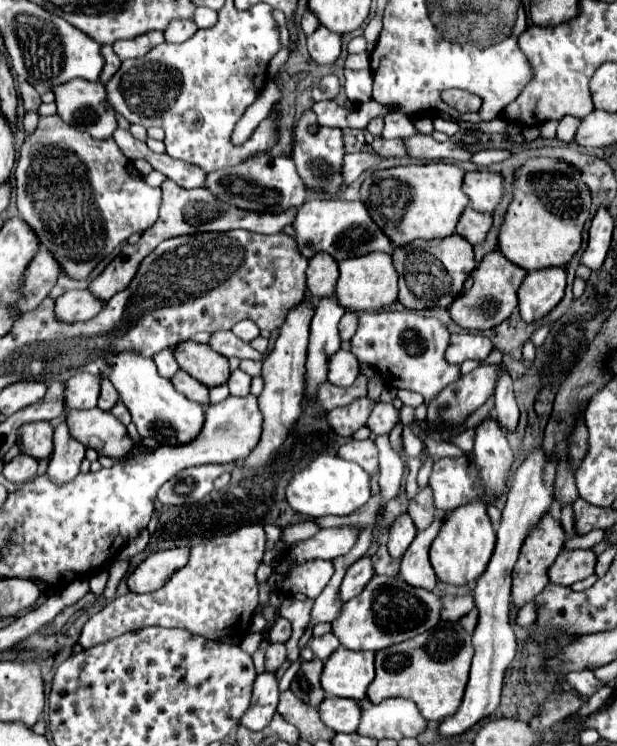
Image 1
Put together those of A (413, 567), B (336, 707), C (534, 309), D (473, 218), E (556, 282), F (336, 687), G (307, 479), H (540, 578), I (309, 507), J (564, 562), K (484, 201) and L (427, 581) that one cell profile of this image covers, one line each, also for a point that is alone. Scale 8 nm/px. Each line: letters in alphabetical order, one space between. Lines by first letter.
A L
B
C E
D
F
G I
H
J
K

